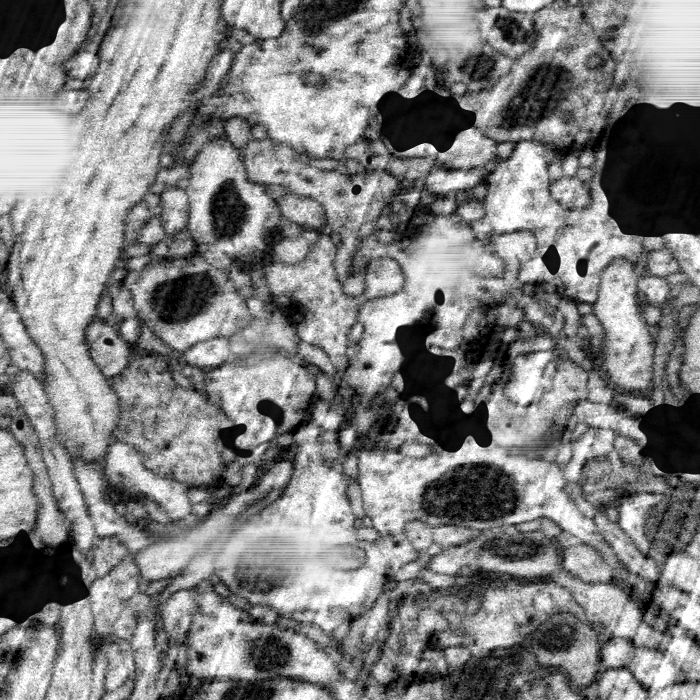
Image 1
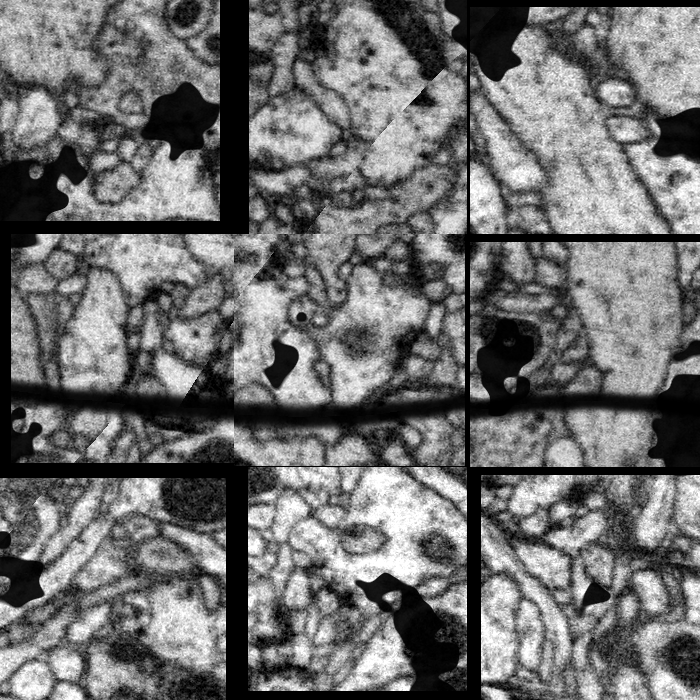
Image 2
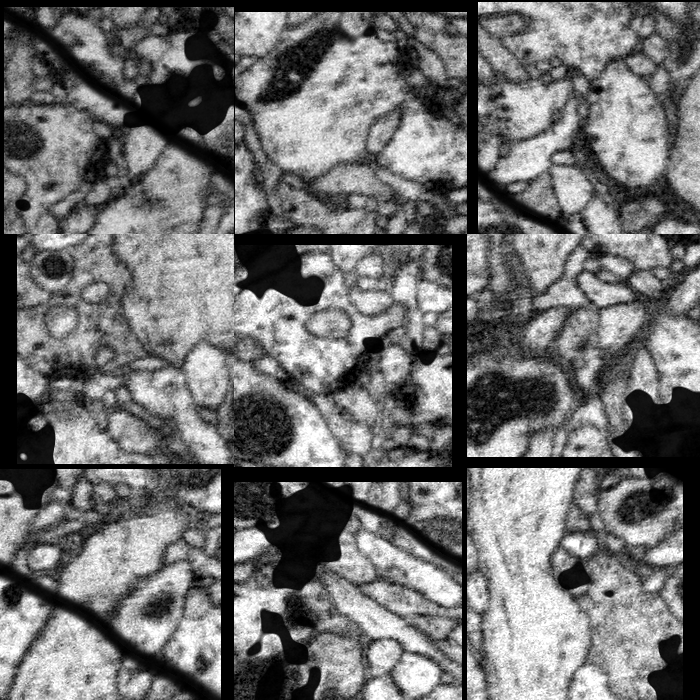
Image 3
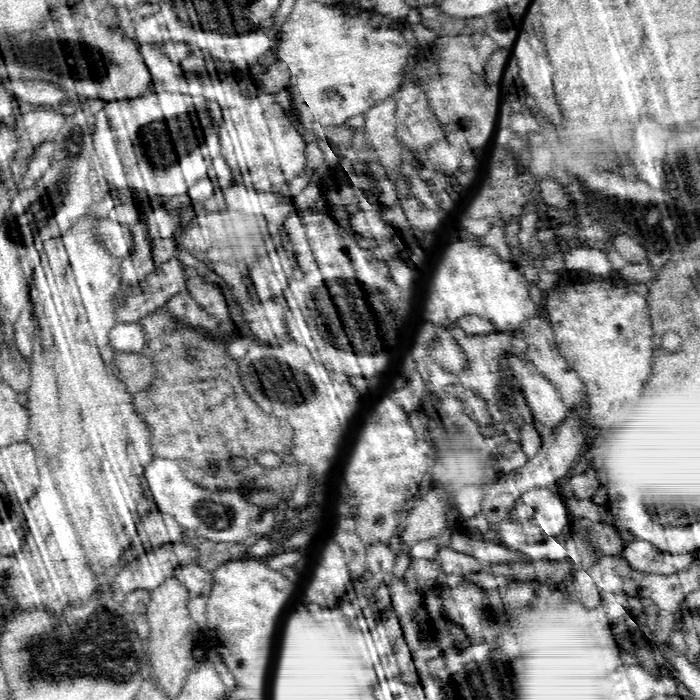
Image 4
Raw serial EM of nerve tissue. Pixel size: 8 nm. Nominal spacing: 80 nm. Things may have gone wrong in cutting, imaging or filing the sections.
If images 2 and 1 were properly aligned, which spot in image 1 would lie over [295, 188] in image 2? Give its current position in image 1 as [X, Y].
[429, 186]

